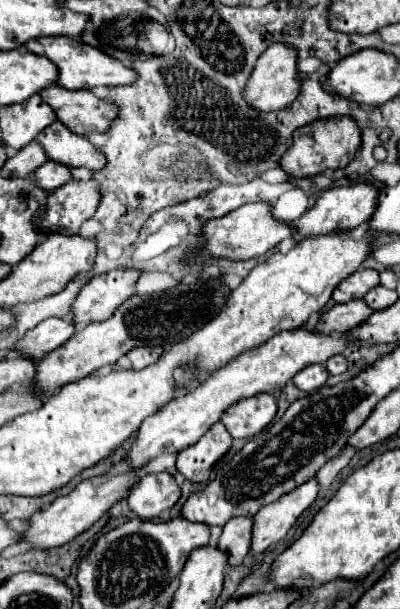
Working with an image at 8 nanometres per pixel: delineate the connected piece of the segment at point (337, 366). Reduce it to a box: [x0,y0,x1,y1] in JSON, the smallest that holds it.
[326,355,348,375]

